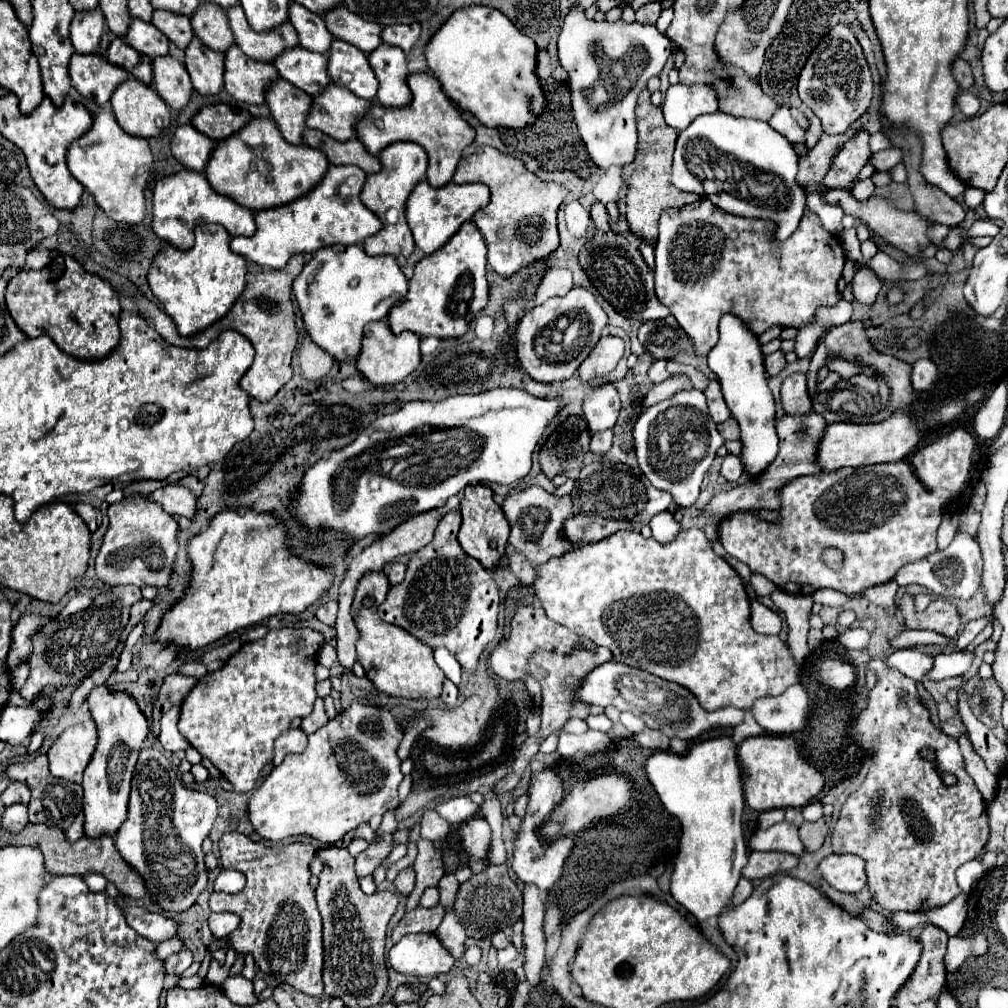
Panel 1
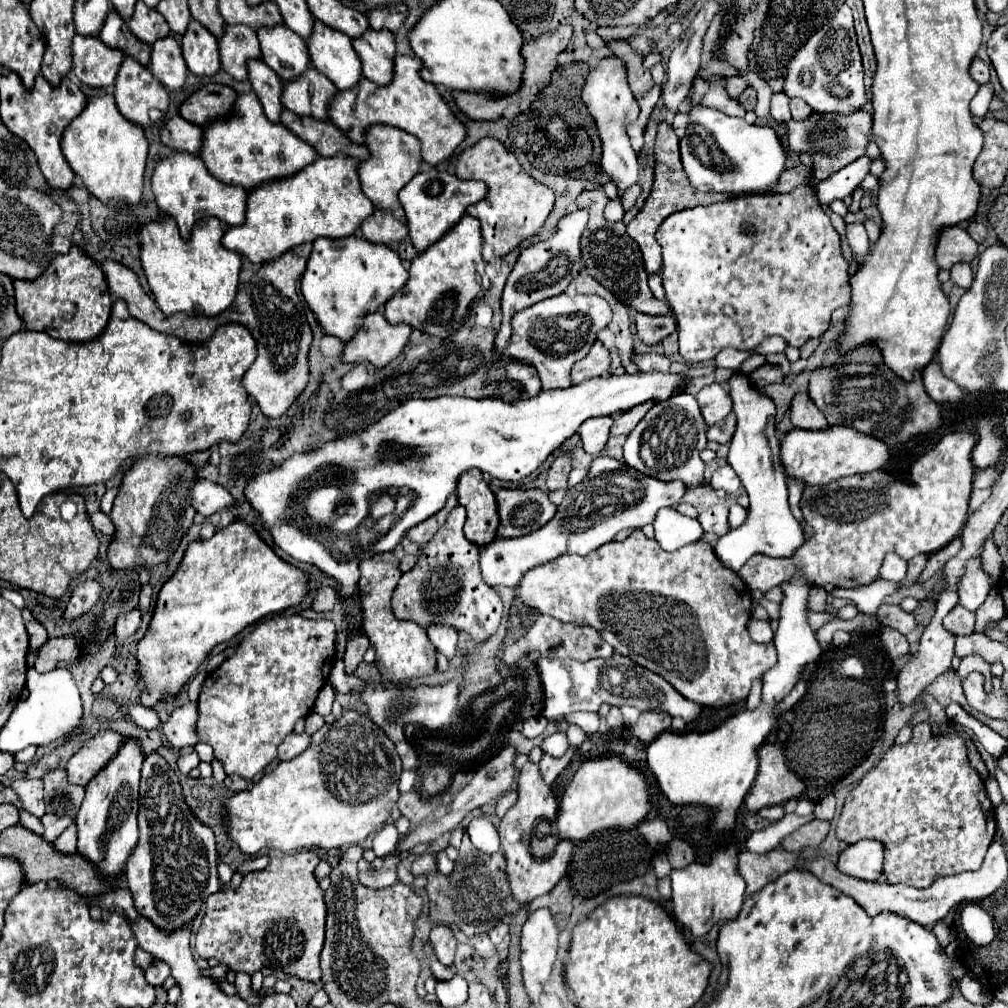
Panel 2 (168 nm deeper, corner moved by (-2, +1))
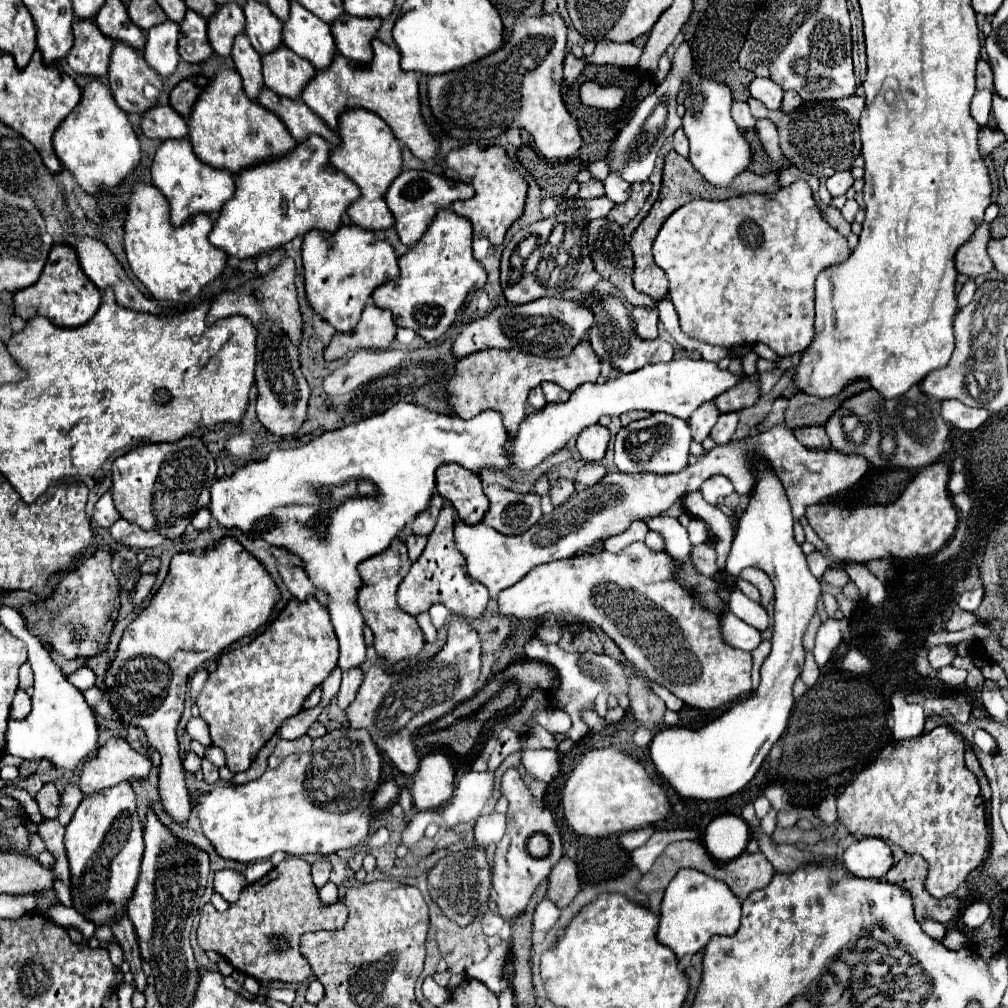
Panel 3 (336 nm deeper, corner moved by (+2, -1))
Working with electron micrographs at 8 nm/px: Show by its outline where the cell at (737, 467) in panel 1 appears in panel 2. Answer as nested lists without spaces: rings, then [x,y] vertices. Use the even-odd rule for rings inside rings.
[[[725,464],[723,468],[719,468],[715,474],[713,474],[713,478],[711,478],[711,486],[715,488],[715,490],[725,490],[727,494],[737,494],[737,490],[741,488],[741,480],[739,480],[739,476],[735,474],[735,470],[729,466],[729,464]]]

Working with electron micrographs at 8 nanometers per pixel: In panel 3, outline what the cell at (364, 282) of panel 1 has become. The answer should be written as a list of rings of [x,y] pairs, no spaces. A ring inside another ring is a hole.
[[[355,224],[341,226],[333,234],[307,232],[303,236],[301,256],[307,300],[311,308],[339,332],[353,330],[371,292],[399,274],[397,254],[391,244]]]

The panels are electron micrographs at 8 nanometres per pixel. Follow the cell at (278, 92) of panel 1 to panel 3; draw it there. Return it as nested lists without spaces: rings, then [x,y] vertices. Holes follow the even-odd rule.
[[[239,34],[233,42],[233,50],[235,52],[235,68],[243,80],[243,90],[245,94],[255,100],[259,90],[265,86],[263,84],[263,76],[261,76],[261,56],[255,52],[255,48],[249,44],[249,38],[245,34]]]

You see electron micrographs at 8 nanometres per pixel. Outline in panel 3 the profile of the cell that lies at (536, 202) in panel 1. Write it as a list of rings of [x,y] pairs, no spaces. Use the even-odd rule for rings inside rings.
[[[465,144],[447,154],[443,162],[443,174],[451,180],[471,184],[475,190],[475,196],[471,200],[453,202],[451,210],[471,222],[473,236],[483,236],[489,238],[491,244],[501,244],[507,228],[523,214],[523,204],[527,196],[527,182],[515,170],[511,158],[505,154],[505,148],[479,148],[477,144]]]

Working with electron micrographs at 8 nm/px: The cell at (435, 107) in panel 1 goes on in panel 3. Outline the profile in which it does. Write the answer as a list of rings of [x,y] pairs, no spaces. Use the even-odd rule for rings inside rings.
[[[377,38],[371,40],[371,48],[373,48],[373,58],[369,64],[363,64],[363,66],[337,54],[325,70],[317,70],[315,76],[309,80],[309,84],[305,84],[301,92],[301,100],[317,116],[321,116],[331,130],[337,130],[337,118],[345,108],[361,106],[369,112],[375,112],[389,124],[393,136],[397,136],[397,140],[409,146],[409,150],[417,158],[421,160],[433,158],[437,152],[437,140],[429,134],[421,118],[417,74],[401,70],[399,66],[401,54],[397,52],[397,48],[389,48]]]

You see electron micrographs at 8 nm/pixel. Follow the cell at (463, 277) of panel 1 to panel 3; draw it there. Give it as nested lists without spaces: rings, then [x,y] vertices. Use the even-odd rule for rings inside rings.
[[[449,208],[441,210],[429,224],[417,246],[409,248],[399,258],[399,276],[377,286],[373,300],[379,308],[393,312],[393,322],[401,328],[411,328],[427,342],[437,340],[453,324],[469,290],[487,280],[487,272],[473,258],[471,224]]]

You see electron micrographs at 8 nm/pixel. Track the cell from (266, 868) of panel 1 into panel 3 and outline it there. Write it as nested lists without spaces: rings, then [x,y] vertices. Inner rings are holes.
[[[287,858],[259,882],[249,884],[227,912],[217,912],[213,904],[205,904],[197,928],[197,942],[205,952],[215,950],[229,960],[235,970],[259,982],[277,980],[301,984],[313,972],[299,952],[299,938],[305,932],[341,930],[347,924],[347,916],[349,910],[343,902],[333,904],[333,908],[321,908],[309,864],[301,858]]]

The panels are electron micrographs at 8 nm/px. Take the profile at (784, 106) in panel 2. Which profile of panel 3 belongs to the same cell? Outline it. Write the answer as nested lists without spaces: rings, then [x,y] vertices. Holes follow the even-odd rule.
[[[755,78],[749,84],[749,94],[755,100],[763,102],[769,110],[779,110],[783,100],[783,90],[777,84],[773,84],[769,78]]]

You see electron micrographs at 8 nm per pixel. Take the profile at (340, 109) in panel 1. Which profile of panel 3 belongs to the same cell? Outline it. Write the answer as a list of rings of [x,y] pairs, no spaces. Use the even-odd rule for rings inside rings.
[[[285,46],[265,54],[261,60],[265,86],[285,98],[297,100],[303,84],[315,76],[313,64],[301,56],[295,56],[295,52]]]

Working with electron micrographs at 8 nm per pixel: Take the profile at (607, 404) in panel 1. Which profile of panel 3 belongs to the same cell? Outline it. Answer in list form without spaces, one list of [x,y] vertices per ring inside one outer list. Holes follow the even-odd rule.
[[[593,424],[585,428],[577,438],[577,450],[581,458],[587,462],[599,462],[605,456],[609,438],[611,438],[609,430],[601,424]]]

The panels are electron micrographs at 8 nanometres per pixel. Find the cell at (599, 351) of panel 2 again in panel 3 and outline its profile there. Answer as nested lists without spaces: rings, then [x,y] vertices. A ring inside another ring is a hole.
[[[581,340],[567,356],[547,358],[533,356],[519,350],[497,350],[487,348],[479,352],[471,352],[455,364],[453,376],[443,384],[443,398],[453,408],[453,414],[459,418],[473,418],[485,410],[497,410],[503,416],[505,430],[509,434],[509,442],[505,448],[513,446],[513,436],[517,436],[519,424],[525,420],[527,396],[533,388],[543,382],[555,382],[561,388],[573,392],[585,382],[595,382],[599,378],[599,358],[589,346],[587,340]]]

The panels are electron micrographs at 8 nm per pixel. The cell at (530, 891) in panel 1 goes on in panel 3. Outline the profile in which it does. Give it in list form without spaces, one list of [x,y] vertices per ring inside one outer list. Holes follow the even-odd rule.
[[[543,898],[541,904],[537,906],[535,914],[533,914],[533,936],[535,940],[543,940],[547,930],[557,922],[559,918],[559,908],[553,900]]]

